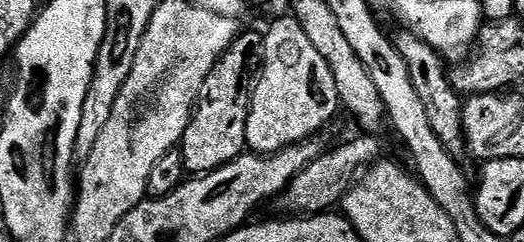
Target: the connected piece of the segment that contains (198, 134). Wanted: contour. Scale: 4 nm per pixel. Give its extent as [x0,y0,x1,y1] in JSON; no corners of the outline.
[181,31,263,176]

